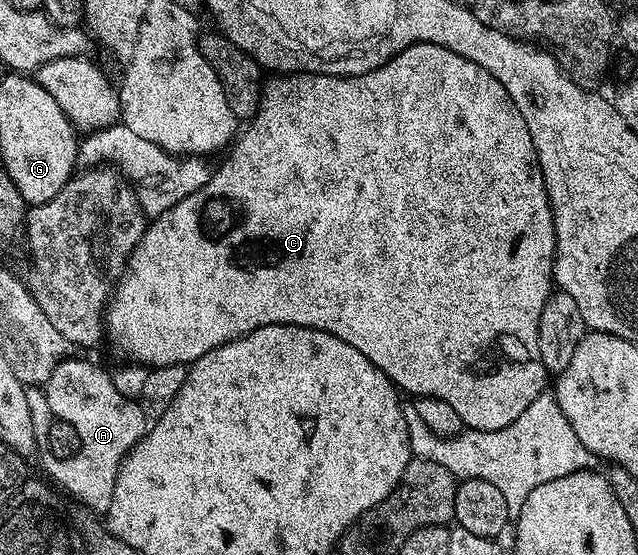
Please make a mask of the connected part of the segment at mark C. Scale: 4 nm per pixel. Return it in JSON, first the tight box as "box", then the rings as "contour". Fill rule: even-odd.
{"box":[105,44,555,432],"contour":[[[414,44],[405,50],[401,50],[395,56],[390,56],[387,61],[379,68],[374,68],[371,72],[366,72],[363,76],[321,76],[313,72],[301,72],[298,74],[283,74],[279,80],[268,79],[263,86],[263,97],[259,103],[259,112],[246,125],[247,128],[238,133],[237,139],[230,145],[227,157],[223,160],[220,168],[216,167],[211,173],[209,182],[197,190],[197,194],[189,194],[189,198],[181,198],[173,210],[165,210],[165,214],[154,217],[148,223],[143,237],[137,242],[137,246],[131,255],[123,276],[119,283],[115,285],[115,291],[108,303],[105,313],[105,332],[111,340],[127,356],[132,356],[139,364],[147,364],[148,369],[160,368],[161,366],[173,366],[181,364],[190,366],[199,360],[209,350],[217,350],[217,346],[225,346],[261,326],[270,324],[296,324],[306,328],[316,328],[325,330],[333,334],[333,338],[341,338],[341,342],[349,342],[353,350],[361,350],[377,370],[381,370],[391,379],[392,384],[400,393],[408,392],[411,398],[421,396],[431,396],[435,401],[443,401],[453,406],[453,410],[460,415],[464,425],[468,429],[477,432],[488,432],[489,430],[501,430],[509,426],[521,414],[525,414],[527,407],[538,398],[544,395],[549,379],[546,366],[541,362],[541,354],[537,346],[537,330],[539,329],[539,319],[541,310],[545,306],[547,299],[551,297],[553,291],[553,277],[555,275],[555,219],[551,213],[551,203],[545,190],[545,178],[537,158],[537,150],[533,146],[533,138],[529,134],[529,126],[525,126],[525,118],[521,118],[521,110],[509,98],[509,90],[489,74],[477,62],[469,62],[461,54],[449,50],[445,46],[436,44]]]}

